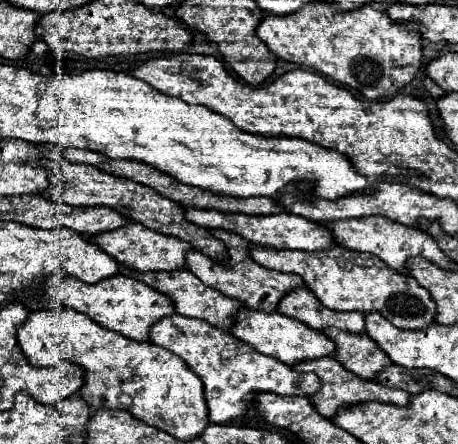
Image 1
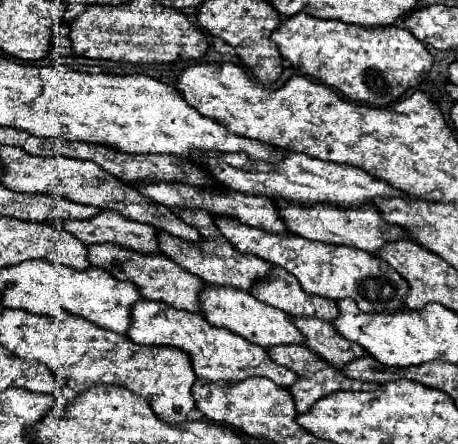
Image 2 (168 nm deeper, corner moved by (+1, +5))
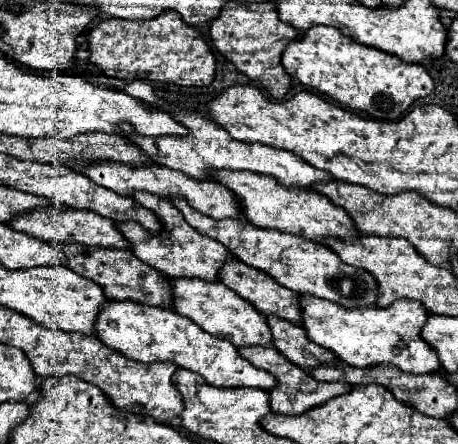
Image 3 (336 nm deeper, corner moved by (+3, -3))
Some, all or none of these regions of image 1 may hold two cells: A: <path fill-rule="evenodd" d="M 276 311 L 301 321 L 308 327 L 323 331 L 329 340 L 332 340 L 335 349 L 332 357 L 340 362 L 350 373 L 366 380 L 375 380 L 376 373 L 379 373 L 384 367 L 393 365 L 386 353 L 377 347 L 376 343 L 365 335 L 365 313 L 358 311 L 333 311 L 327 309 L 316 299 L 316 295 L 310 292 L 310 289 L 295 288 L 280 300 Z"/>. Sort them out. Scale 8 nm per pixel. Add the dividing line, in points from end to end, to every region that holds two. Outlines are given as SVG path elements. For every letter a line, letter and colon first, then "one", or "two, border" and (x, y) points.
A: two, border (321, 330), (325, 327), (336, 327), (364, 334)

